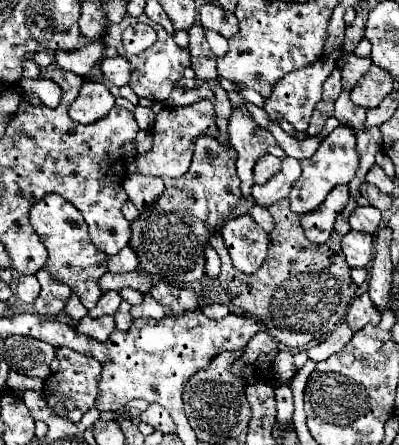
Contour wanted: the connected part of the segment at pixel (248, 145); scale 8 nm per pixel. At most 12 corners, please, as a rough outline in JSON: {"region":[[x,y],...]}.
{"region":[[246,108],[230,116],[230,144],[242,198],[264,154],[286,156]]}

